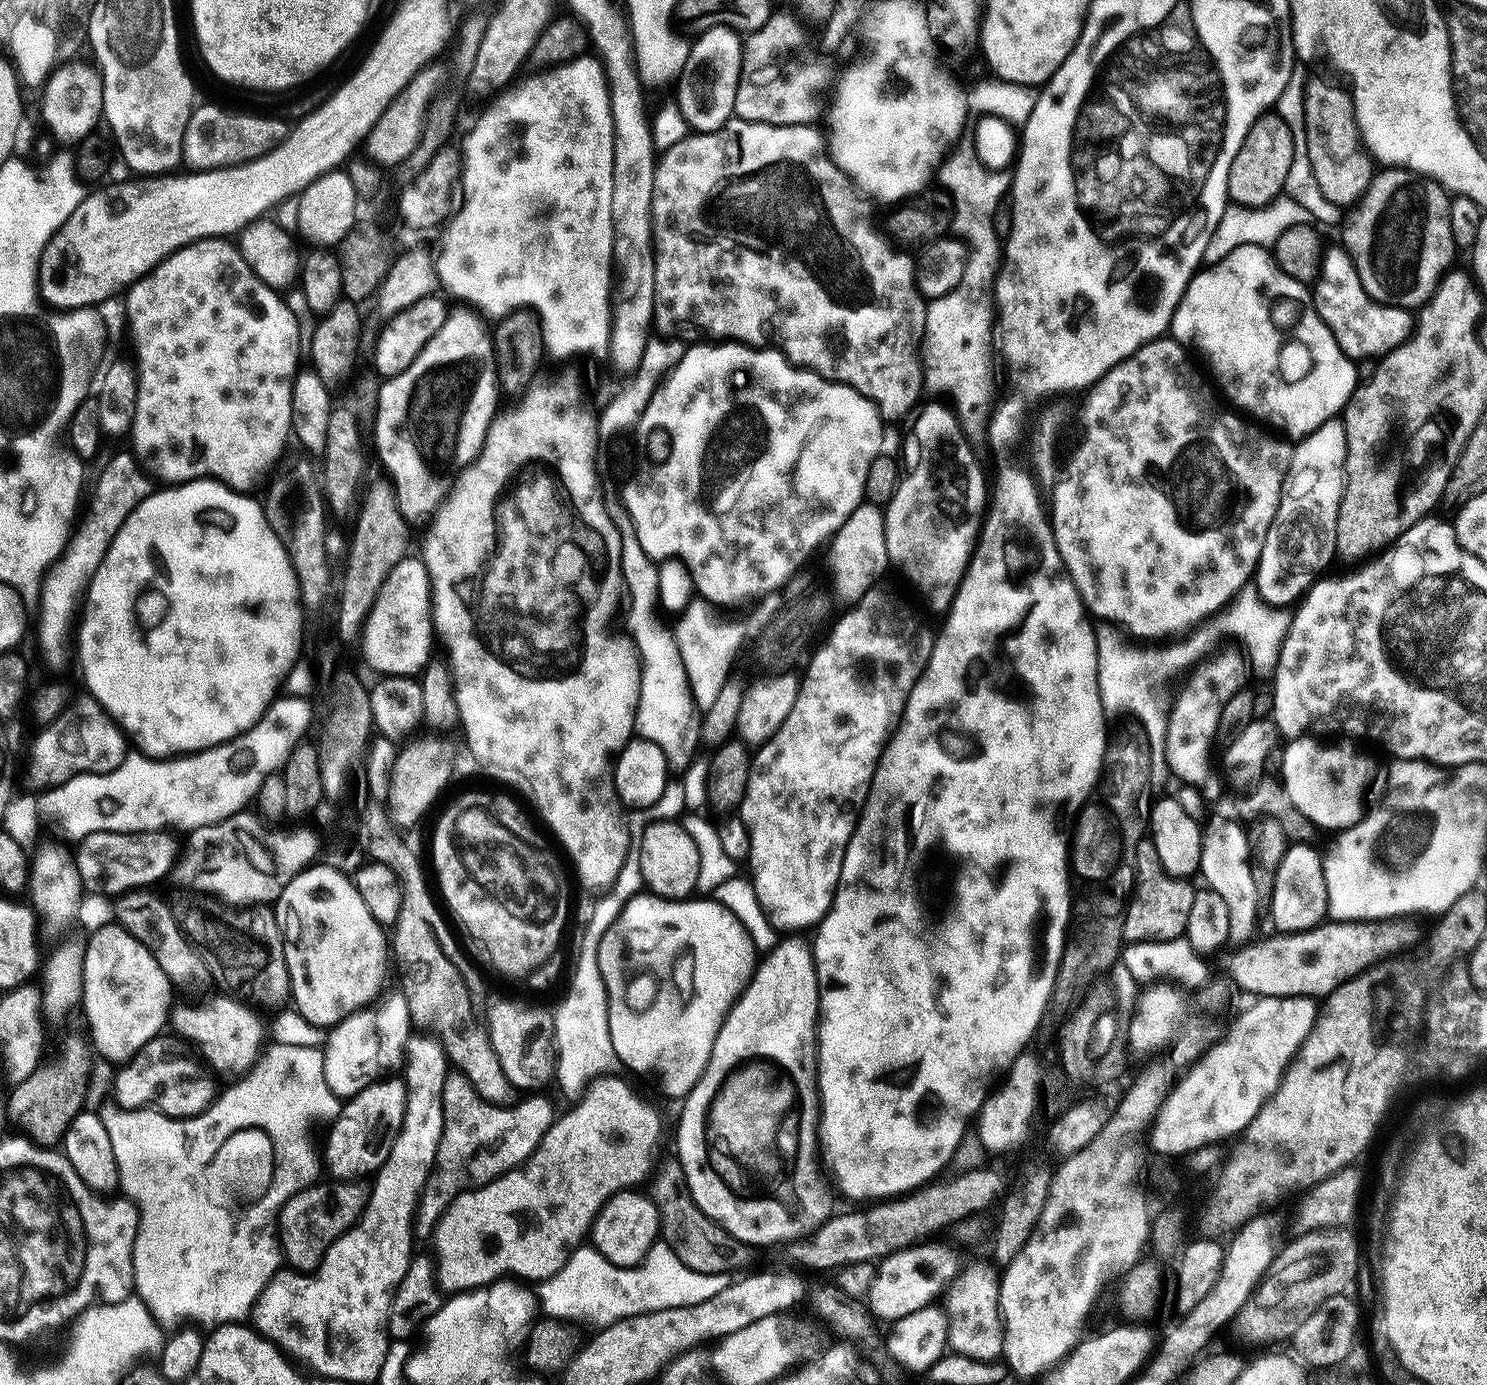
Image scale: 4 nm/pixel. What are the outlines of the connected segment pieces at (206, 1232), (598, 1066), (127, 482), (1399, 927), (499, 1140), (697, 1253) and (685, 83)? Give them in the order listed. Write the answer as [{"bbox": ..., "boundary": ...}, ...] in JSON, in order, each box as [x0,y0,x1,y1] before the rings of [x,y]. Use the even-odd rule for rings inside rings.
[{"bbox":[98,1095,308,1330],"boundary":[[[217,1095],[205,1112],[187,1118],[167,1116],[148,1106],[122,1108],[112,1102],[99,1109],[98,1114],[106,1126],[106,1134],[110,1134],[110,1146],[114,1146],[114,1162],[118,1162],[120,1175],[119,1191],[132,1201],[140,1215],[132,1247],[135,1295],[165,1330],[176,1330],[187,1324],[219,1326],[247,1321],[262,1290],[282,1268],[277,1228],[280,1206],[294,1193],[308,1187],[308,1172],[275,1172],[268,1196],[264,1196],[240,1224],[232,1224],[232,1220],[220,1216],[220,1212],[204,1212],[204,1188],[200,1188],[199,1172],[232,1129],[245,1127],[244,1116],[240,1116],[240,1100],[236,1100],[236,1108],[232,1108],[232,1100]]]},{"bbox":[554,871,628,1102],"boundary":[[[627,871],[618,874],[618,878],[603,893],[604,896],[592,908],[588,916],[588,925],[584,928],[584,937],[580,940],[580,953],[576,956],[576,969],[572,972],[572,981],[568,984],[568,993],[564,1001],[554,1008],[556,1022],[556,1075],[555,1087],[560,1087],[568,1102],[575,1102],[584,1095],[592,1081],[600,1076],[615,1073],[618,1068],[614,1042],[610,1042],[608,1025],[608,995],[602,982],[602,970],[598,970],[598,944],[602,934],[610,930],[615,920],[620,918],[620,911],[626,906],[628,889]]]},{"bbox":[34,450,154,667],"boundary":[[[125,450],[117,456],[110,457],[105,462],[96,485],[92,488],[92,497],[89,500],[87,497],[86,507],[69,535],[67,546],[44,573],[38,601],[40,617],[37,620],[35,617],[34,620],[34,636],[36,632],[36,640],[40,643],[40,656],[50,667],[67,666],[68,648],[70,652],[70,641],[74,636],[74,621],[77,619],[82,597],[87,593],[88,584],[92,581],[94,570],[98,570],[102,558],[106,558],[106,550],[114,534],[118,534],[122,522],[126,522],[132,511],[147,496],[152,495],[154,484],[151,483],[153,484],[153,481],[146,472],[142,471],[139,461],[131,451]],[[68,639],[70,639],[69,644]]]},{"bbox":[1232,919,1420,998],"boundary":[[[1415,919],[1332,920],[1305,932],[1271,934],[1265,940],[1256,938],[1233,951],[1236,953],[1232,956],[1232,976],[1237,986],[1252,998],[1327,998],[1340,984],[1418,943],[1420,928],[1412,920]]]},{"bbox":[412,1071,554,1241],"boundary":[[[449,1071],[442,1086],[442,1138],[412,1218],[412,1235],[417,1241],[431,1237],[453,1198],[520,1167],[540,1143],[554,1119],[552,1104],[544,1094],[525,1096],[528,1096],[525,1100],[517,1099],[505,1105],[492,1104],[476,1093],[461,1072]]]},{"bbox":[650,1158,753,1274],"boundary":[[[669,1158],[660,1169],[657,1167],[651,1182],[650,1195],[660,1215],[663,1243],[669,1244],[674,1254],[678,1254],[678,1258],[682,1258],[682,1262],[690,1266],[690,1270],[698,1270],[702,1274],[722,1274],[723,1272],[736,1274],[744,1270],[739,1268],[744,1268],[751,1262],[753,1249],[730,1235],[722,1225],[714,1223],[696,1205],[694,1198],[688,1192],[688,1183],[679,1160]]]},{"bbox":[674,26,743,133],"boundary":[[[726,26],[708,28],[691,41],[685,68],[674,84],[674,104],[693,133],[713,132],[721,128],[727,120],[733,119],[743,49],[741,33]]]}]

